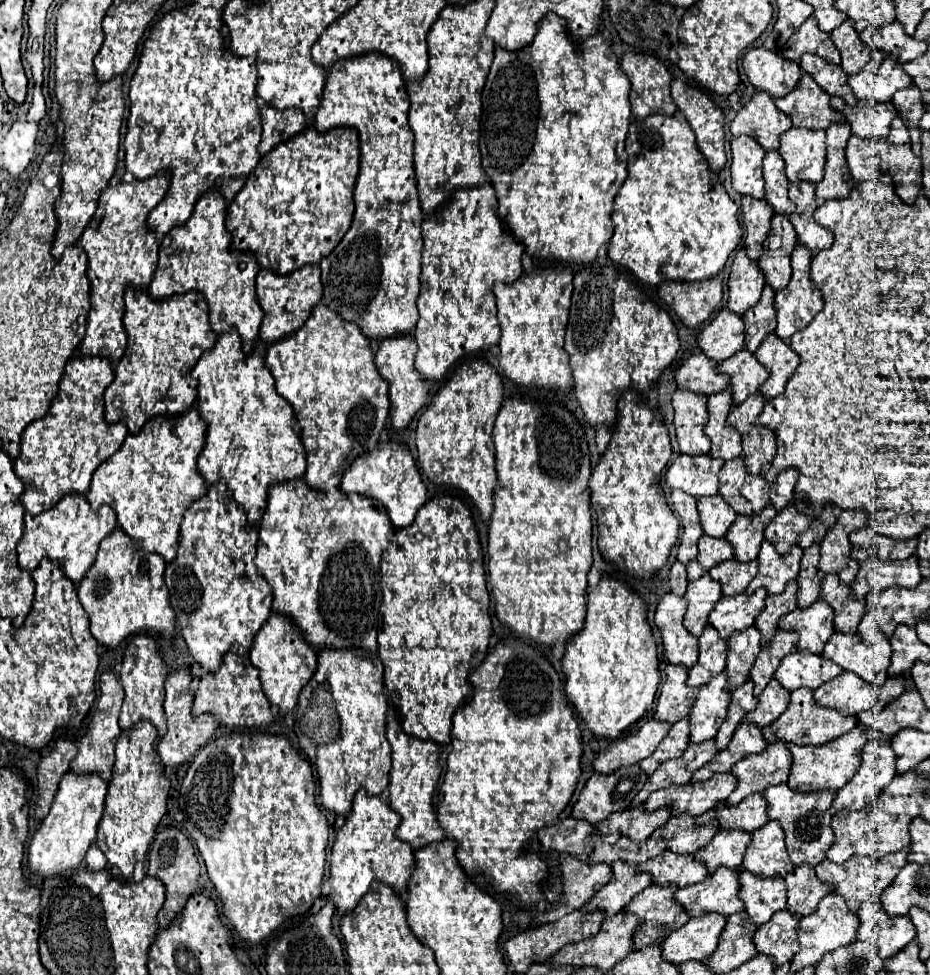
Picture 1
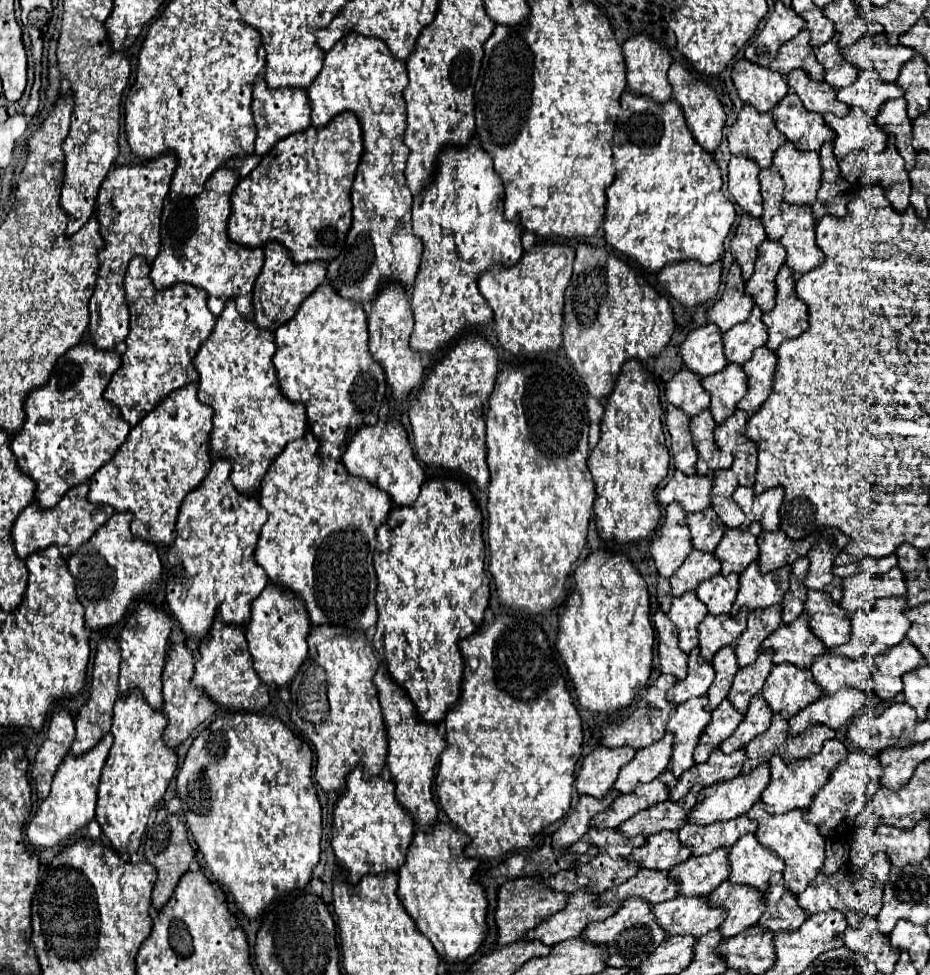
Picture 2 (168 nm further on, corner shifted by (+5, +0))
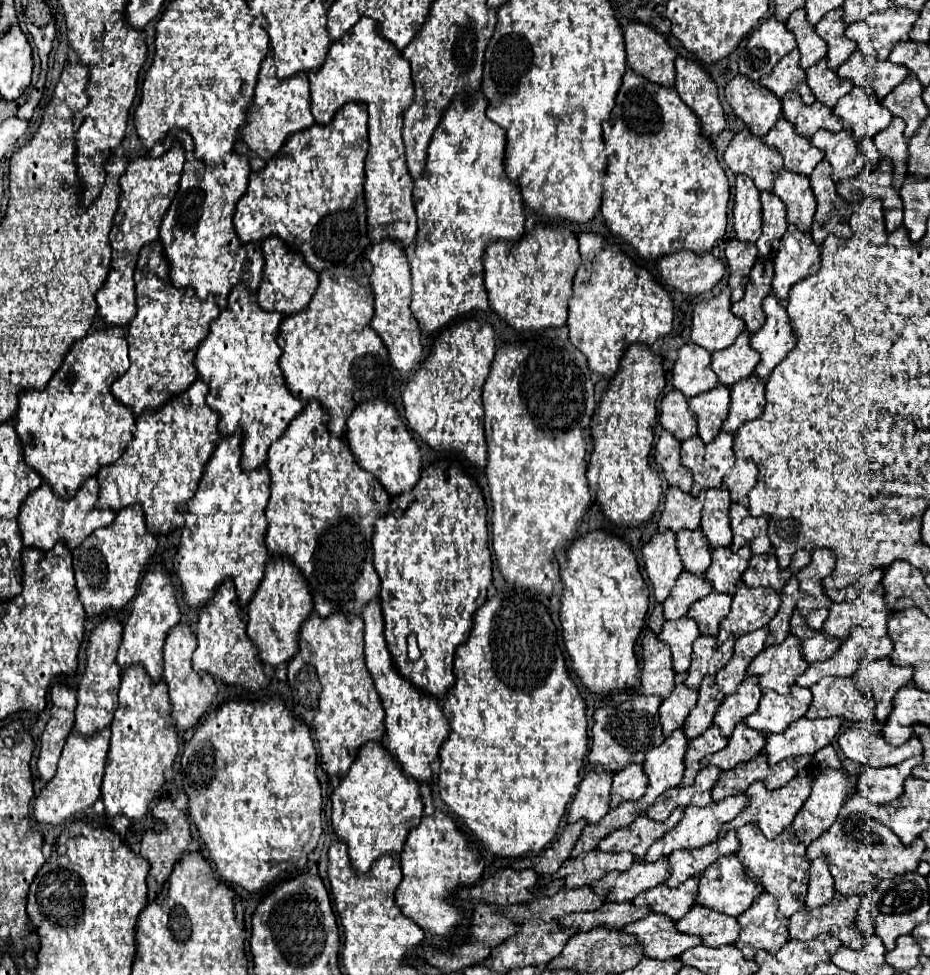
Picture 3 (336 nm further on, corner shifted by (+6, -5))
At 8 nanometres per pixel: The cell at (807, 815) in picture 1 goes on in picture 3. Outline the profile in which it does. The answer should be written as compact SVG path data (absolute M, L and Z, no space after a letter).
M746 823L744 827L736 829L738 839L740 839L740 849L736 855L740 857L748 877L760 881L764 885L764 891L772 893L780 905L780 913L784 917L790 917L796 913L806 899L808 891L808 871L810 871L810 861L806 857L806 845L804 843L794 843L792 841L792 827L788 825L784 835L778 835L776 839L764 839L760 835L758 827L752 827L752 823Z

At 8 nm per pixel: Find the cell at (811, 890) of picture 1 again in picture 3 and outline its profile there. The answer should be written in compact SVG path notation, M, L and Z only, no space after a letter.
M766 893L756 897L752 907L740 915L740 939L736 945L742 949L746 959L752 959L758 949L776 953L788 939L788 919L778 913L776 907L764 899Z

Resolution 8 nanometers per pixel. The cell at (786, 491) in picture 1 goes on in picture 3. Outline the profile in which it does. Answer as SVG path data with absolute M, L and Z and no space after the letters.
M732 503L730 507L730 523L734 531L734 541L732 541L732 551L738 551L744 545L750 545L752 553L764 555L770 553L768 549L772 547L768 539L768 515L752 517L748 515L748 507L742 503Z

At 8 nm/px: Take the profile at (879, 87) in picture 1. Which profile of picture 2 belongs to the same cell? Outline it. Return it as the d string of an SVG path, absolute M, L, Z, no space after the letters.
M859 72L857 80L849 88L837 90L837 98L847 106L859 106L869 118L877 118L881 104L893 98L901 98L901 88L881 82L871 72Z

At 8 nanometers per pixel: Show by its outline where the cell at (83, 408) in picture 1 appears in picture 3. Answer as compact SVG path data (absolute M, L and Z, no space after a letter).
M120 327L104 329L98 333L94 331L72 345L72 349L64 357L60 369L52 375L52 379L44 391L30 389L20 395L14 429L22 443L24 461L42 477L44 483L48 483L52 487L52 491L60 499L72 499L76 495L76 491L80 489L80 485L86 479L94 477L100 467L116 463L120 459L124 447L132 441L136 417L128 407L118 403L110 393L110 385L120 375L124 375L128 371L128 367L130 367L130 361L128 361L128 345L126 345L124 331Z

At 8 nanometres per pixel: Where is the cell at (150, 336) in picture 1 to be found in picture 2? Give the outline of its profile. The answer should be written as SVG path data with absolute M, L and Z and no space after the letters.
M135 256L129 262L125 292L131 310L131 330L125 338L127 350L121 356L121 368L113 374L105 390L105 400L113 402L131 426L149 414L169 392L183 388L197 378L191 360L201 342L209 338L217 320L207 308L205 290L191 284L175 284L157 290L149 278L149 270L151 264L143 256Z

